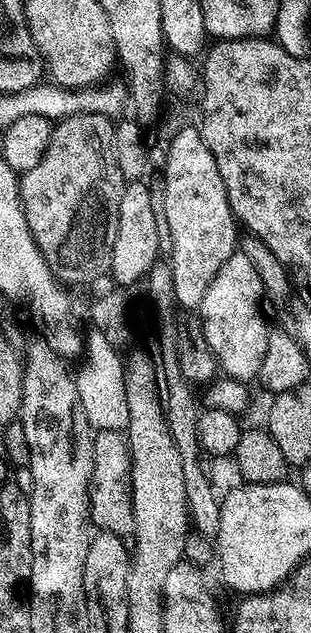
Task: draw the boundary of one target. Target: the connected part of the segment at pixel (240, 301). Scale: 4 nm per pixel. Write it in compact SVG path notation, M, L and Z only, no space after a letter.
M239 253L231 255L226 265L218 269L214 281L210 281L210 289L206 289L206 297L202 297L198 319L204 329L206 345L212 350L217 368L229 379L252 381L259 376L262 357L266 357L266 341L270 330L270 323L264 320L264 311L260 308L260 299L262 301L264 298L265 290L262 281L259 280L257 269L248 257Z

